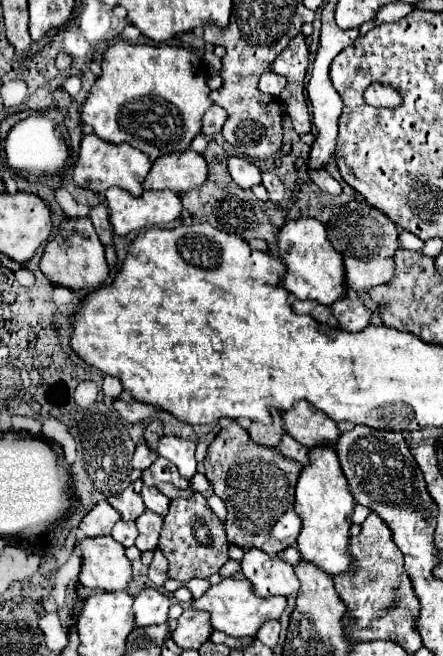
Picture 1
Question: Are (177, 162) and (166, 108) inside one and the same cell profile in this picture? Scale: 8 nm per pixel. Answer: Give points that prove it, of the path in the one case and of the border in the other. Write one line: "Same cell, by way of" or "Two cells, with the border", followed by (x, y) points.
Two cells, with the border (153, 162), (156, 161), (156, 159), (159, 159), (161, 156), (169, 155), (172, 153), (179, 153), (190, 148)

